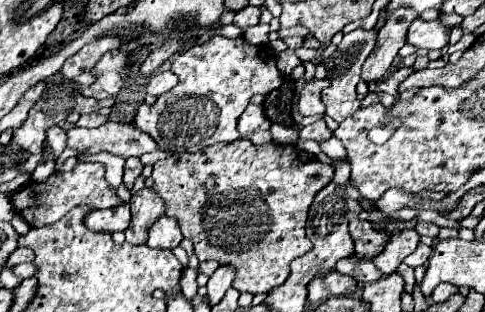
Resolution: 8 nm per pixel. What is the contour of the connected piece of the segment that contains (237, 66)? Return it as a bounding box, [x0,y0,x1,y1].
[135,36,283,152]

